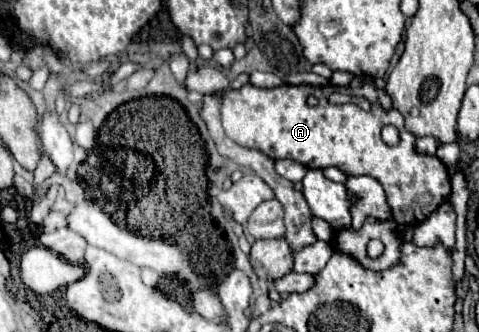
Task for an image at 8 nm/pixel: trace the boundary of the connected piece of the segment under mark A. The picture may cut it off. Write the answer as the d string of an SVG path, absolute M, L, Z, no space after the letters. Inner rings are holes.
M245 84L239 90L227 90L227 94L223 96L221 102L221 122L223 128L227 132L227 136L245 146L245 148L253 148L253 150L261 150L263 154L267 154L273 160L279 158L291 158L299 164L303 164L305 168L321 168L321 166L335 166L341 172L345 172L347 176L371 176L375 180L381 182L385 196L387 196L387 204L389 204L389 212L391 216L387 220L377 220L373 216L367 216L363 226L359 230L353 228L341 228L335 232L335 240L333 240L333 248L337 252L343 252L351 258L355 258L363 268L367 270L387 270L399 264L401 258L401 228L403 226L415 226L421 224L431 212L437 210L437 206L441 206L441 202L445 202L451 194L451 182L449 182L449 172L447 166L437 158L437 156L429 156L429 154L421 154L415 148L415 136L411 132L405 130L405 120L401 116L401 112L397 112L391 104L391 98L385 90L379 90L375 86L361 86L353 96L365 96L371 102L371 110L363 110L357 104L329 104L327 96L333 92L343 92L343 94L351 94L353 90L349 88L317 88L317 86L277 86L277 88L257 88L253 84ZM307 96L317 96L319 104L317 106L309 106L307 104ZM385 124L393 124L399 128L401 132L401 142L397 146L387 146L381 140L381 128ZM371 238L379 238L385 244L385 252L381 254L381 258L371 260L367 258L367 244Z

